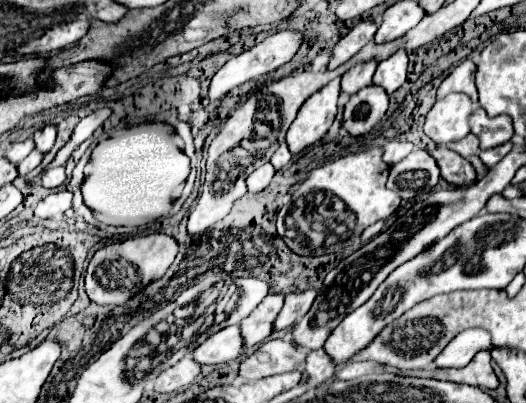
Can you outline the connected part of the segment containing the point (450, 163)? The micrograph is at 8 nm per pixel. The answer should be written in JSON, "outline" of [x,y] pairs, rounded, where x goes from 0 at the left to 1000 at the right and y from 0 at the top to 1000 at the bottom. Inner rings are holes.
{"outline":[[[840,362],[833,372],[821,372],[821,387],[829,392],[829,402],[837,412],[837,432],[840,432],[840,442],[848,442],[852,457],[859,457],[867,467],[890,467],[909,452],[897,407],[890,397],[875,392],[867,377]]]}

